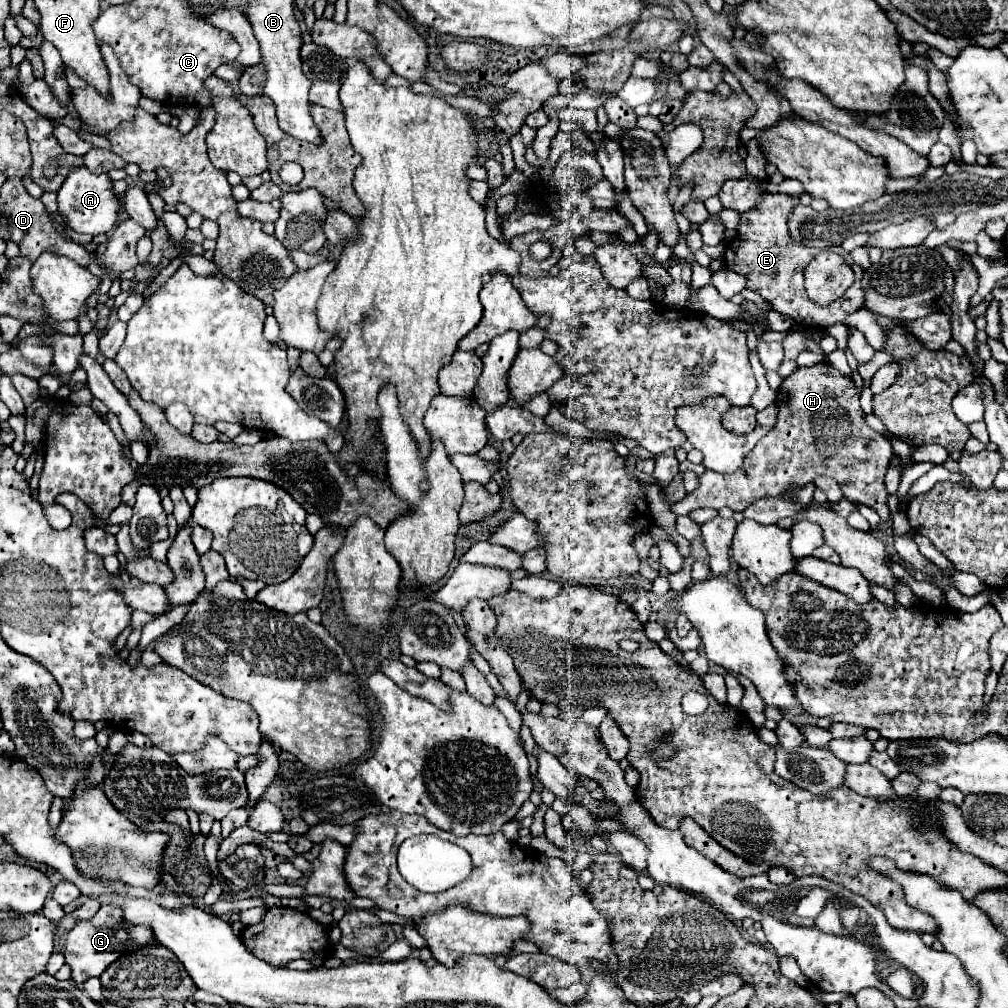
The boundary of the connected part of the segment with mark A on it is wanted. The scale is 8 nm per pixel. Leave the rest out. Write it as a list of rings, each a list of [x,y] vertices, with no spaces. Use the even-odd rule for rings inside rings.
[[[77,166],[75,170],[71,170],[57,192],[57,202],[67,226],[71,226],[75,232],[97,236],[109,232],[117,222],[119,202],[111,190],[111,180],[107,178],[107,174],[93,174],[91,170],[87,170],[87,166]]]

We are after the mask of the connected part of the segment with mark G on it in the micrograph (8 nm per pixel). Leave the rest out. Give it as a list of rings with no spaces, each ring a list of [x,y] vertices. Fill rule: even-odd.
[[[101,906],[93,918],[77,922],[75,928],[67,930],[65,936],[59,934],[59,924],[57,924],[53,942],[55,942],[55,950],[63,950],[65,964],[71,968],[71,980],[77,984],[85,982],[91,976],[101,976],[101,972],[121,954],[133,952],[145,944],[155,944],[151,930],[147,930],[147,926],[131,926],[121,920],[119,906]]]

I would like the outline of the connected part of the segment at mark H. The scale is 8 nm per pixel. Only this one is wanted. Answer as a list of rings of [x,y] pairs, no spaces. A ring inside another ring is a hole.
[[[827,362],[811,368],[797,368],[777,390],[777,404],[779,416],[775,428],[761,438],[751,452],[753,458],[749,460],[747,472],[749,492],[771,492],[769,496],[781,496],[789,484],[805,486],[817,476],[831,476],[841,486],[847,500],[869,506],[887,520],[885,474],[893,448],[887,438],[863,422],[859,392],[853,382]]]

